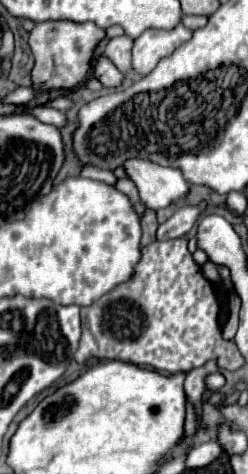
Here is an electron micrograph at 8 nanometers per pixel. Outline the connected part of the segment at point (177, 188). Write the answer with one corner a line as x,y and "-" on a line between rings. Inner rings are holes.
132,157
132,161
124,161
126,175
136,183
142,203
148,209
162,209
188,193
188,183
182,173
172,167
162,167
152,161
140,161

